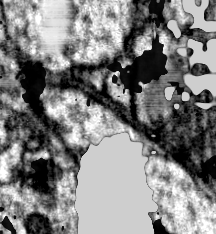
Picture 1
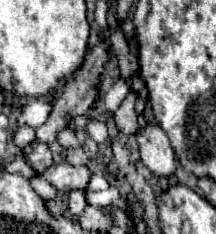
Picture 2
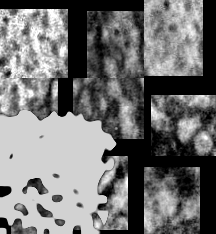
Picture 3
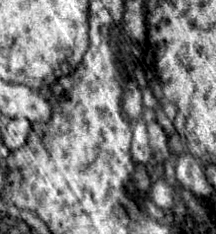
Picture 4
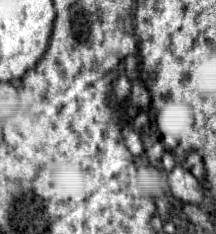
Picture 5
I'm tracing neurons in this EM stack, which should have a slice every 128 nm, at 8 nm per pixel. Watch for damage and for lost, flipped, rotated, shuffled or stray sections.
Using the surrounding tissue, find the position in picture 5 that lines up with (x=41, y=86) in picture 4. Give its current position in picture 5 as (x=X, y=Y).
(x=27, y=84)

